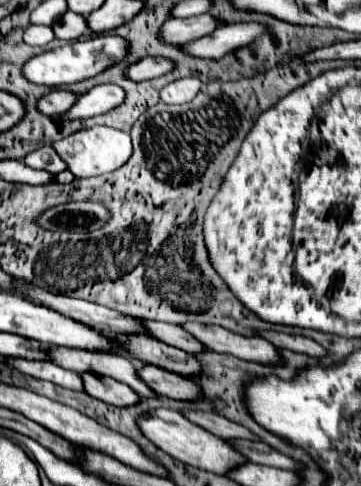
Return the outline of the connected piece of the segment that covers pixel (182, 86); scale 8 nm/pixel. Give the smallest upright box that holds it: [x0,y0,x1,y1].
[161,77,199,105]

